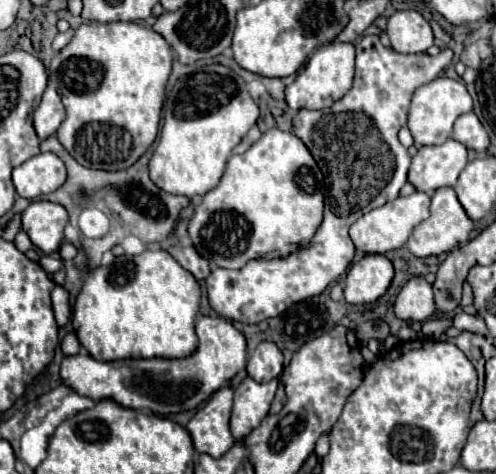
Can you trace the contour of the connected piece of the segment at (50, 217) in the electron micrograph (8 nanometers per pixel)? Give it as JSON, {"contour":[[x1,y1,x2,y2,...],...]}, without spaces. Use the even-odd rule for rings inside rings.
{"contour":[[47,200,31,202,21,214,21,228,43,254,53,254,61,248,63,228,67,222,67,210,61,204]]}

